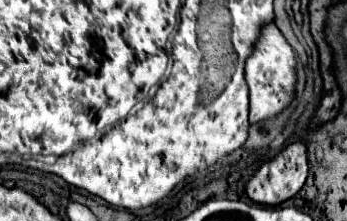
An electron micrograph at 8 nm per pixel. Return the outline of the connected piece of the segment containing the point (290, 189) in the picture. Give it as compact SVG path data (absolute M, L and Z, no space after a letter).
M295 142L255 172L245 184L247 196L261 204L281 204L301 190L307 172L307 148L303 142Z

